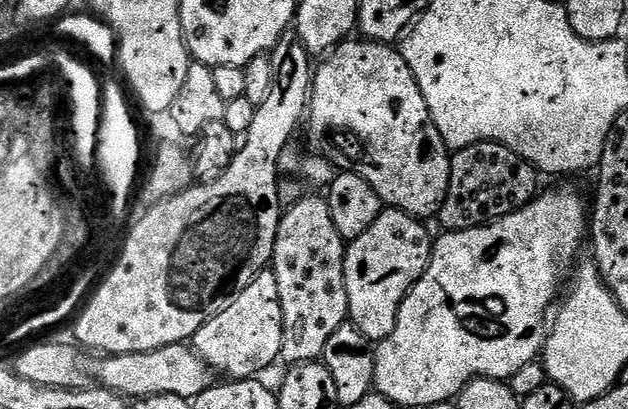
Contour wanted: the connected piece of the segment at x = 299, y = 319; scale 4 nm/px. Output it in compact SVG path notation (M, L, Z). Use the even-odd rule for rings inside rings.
M309 195L302 196L301 200L293 202L281 214L281 222L277 228L275 235L275 247L273 248L273 260L271 268L276 277L276 282L279 288L280 306L283 307L284 315L284 333L283 333L283 347L281 348L280 360L286 362L286 366L292 367L295 365L310 364L316 362L319 358L324 356L327 345L327 340L331 339L331 335L338 330L341 325L346 324L349 314L349 304L347 303L346 279L345 279L345 250L347 243L339 235L339 231L335 231L335 222L331 220L331 207L328 200L324 196L309 197Z

